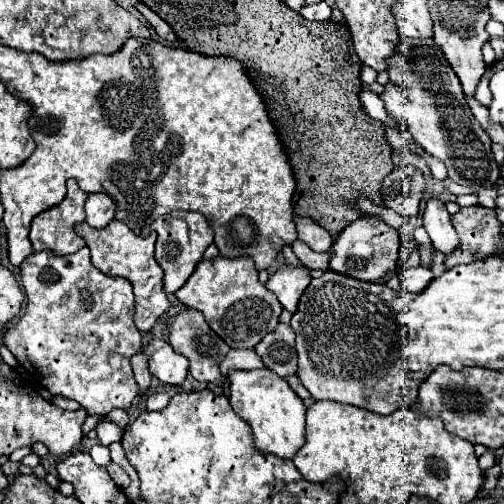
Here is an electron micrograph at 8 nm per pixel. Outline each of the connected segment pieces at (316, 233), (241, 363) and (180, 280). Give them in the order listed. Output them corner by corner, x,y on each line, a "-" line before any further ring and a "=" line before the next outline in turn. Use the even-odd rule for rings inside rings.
293,216
293,222
297,226
297,234
299,240
303,240
305,244
309,244
313,250
317,252
325,252
331,248
331,236
311,218
303,218
303,216
=
231,350
225,360
221,362
221,372
223,376
227,374
227,370
231,368
243,368
243,370
251,370
251,368
263,368
263,362
259,360
259,356
253,350
=
173,210
161,218
157,218
151,228
159,234
155,244
155,260
165,270
165,292
173,296
193,274
195,266
203,258
205,248
213,242
213,230
209,228
205,216
199,212
185,212
185,210

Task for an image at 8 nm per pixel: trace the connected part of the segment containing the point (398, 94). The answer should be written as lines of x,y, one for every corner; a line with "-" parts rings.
397,48
387,62
387,72
389,82
379,94
379,98
385,102
387,114
393,116
401,126
405,124
415,142
447,166
453,182
469,188
495,186
499,166
491,154
491,140
467,106
461,84
453,68
449,68
445,56
437,58
435,54
427,54
425,58
415,58
411,50

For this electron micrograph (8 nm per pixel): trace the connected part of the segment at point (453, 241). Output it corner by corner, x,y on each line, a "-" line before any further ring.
429,198
425,204
425,212
423,212
423,226
433,242
435,250
441,250
443,254
453,252
459,246
459,238
457,232
451,224
451,216
445,210
445,204
439,198

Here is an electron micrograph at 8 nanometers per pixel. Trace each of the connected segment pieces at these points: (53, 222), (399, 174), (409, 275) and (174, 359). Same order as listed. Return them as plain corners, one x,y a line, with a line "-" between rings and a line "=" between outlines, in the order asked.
69,178
65,200
41,212
31,222
29,240
35,252
49,248
57,254
73,254
85,246
85,240
81,240
81,236
73,230
77,222
85,220
85,198
87,194
79,188
79,184
=
415,166
395,168
381,186
383,204
397,214
411,218
419,212
419,200
425,192
423,174
=
413,266
413,268
404,268
398,273
401,278
401,286
407,292
421,292
429,280
433,280
433,274
425,266
=
151,340
143,352
149,356
149,372
163,384
181,384
187,376
189,360
169,346
167,340

